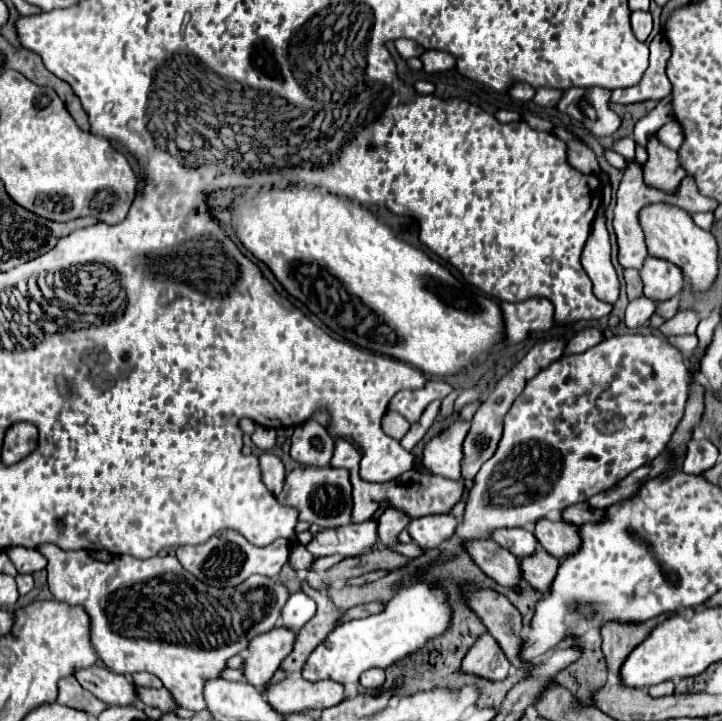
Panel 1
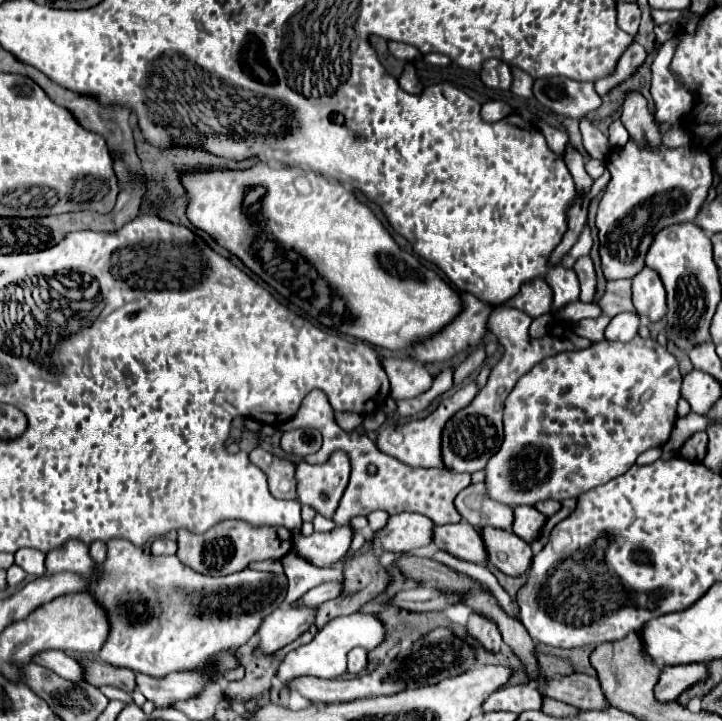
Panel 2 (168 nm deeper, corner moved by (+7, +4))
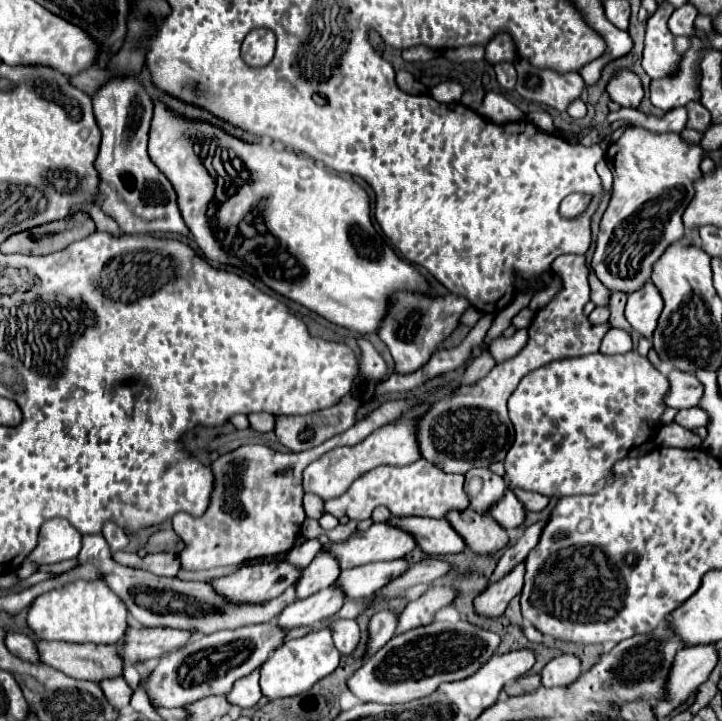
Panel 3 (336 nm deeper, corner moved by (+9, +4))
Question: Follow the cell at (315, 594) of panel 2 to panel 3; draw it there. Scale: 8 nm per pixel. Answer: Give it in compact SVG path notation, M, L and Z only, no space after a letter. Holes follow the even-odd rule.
M395 559L387 563L369 563L369 565L341 571L337 583L345 587L345 599L371 597L391 579L401 575L405 569L407 569L405 559Z

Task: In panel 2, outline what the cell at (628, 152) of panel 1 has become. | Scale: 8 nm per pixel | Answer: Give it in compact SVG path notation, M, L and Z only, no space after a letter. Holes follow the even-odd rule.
M581 117L581 135L583 135L583 145L591 157L597 159L607 157L607 153L611 151L609 139L603 133L599 133L599 129L593 127L587 117Z

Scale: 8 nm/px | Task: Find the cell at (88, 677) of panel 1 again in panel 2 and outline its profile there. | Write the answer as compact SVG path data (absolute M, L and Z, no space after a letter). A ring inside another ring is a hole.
M57 649L41 651L39 655L33 657L33 663L41 665L41 667L47 667L47 669L51 669L53 673L65 677L65 679L71 679L71 681L83 681L79 663L77 663L71 655L67 655L67 653L63 653L63 651L57 651Z

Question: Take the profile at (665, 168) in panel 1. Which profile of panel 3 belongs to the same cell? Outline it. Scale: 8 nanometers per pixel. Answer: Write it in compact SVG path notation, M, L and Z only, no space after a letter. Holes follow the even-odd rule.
M619 71L609 83L607 83L609 97L619 103L621 107L639 107L643 99L643 87L635 73L631 71Z

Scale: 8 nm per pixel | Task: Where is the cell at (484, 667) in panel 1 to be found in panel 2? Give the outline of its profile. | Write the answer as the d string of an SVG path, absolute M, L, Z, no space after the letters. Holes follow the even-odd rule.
M471 613L469 615L469 621L467 621L467 629L489 651L499 651L499 647L501 647L501 633L499 633L499 627L495 625L495 621L491 621L485 615Z

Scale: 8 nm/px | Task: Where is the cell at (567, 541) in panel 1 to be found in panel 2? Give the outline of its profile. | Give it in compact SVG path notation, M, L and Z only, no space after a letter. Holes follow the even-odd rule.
M519 505L513 509L513 533L523 541L527 543L537 541L543 525L545 525L545 515L539 515L535 507Z

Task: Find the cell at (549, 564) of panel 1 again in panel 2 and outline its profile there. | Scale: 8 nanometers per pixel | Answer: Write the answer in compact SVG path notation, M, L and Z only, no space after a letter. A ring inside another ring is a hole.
M497 527L477 529L487 551L487 561L505 575L523 575L531 565L531 545L513 535L513 531Z

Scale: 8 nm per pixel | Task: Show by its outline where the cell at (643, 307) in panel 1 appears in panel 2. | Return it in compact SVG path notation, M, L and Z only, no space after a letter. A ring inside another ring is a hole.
M635 313L615 315L605 329L605 339L607 341L631 341L637 335L637 327L639 327L639 317Z

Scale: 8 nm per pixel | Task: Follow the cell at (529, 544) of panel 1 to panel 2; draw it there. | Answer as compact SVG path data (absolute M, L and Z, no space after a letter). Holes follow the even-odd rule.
M471 483L469 487L465 487L457 499L455 499L455 507L461 513L461 517L471 523L473 527L499 527L499 529L511 529L511 515L513 509L493 501L487 495L487 487L485 483Z

